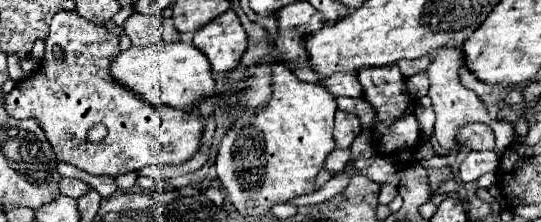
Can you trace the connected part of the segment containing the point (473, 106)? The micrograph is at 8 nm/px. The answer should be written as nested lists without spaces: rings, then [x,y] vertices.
[[[440,48],[434,52],[434,62],[428,68],[428,76],[430,76],[430,92],[428,96],[432,98],[432,106],[436,112],[436,126],[434,126],[434,138],[438,140],[438,144],[444,150],[454,150],[456,148],[456,136],[460,132],[462,126],[470,124],[470,122],[484,122],[488,126],[494,128],[496,132],[496,146],[504,148],[510,146],[514,140],[514,128],[510,122],[494,122],[484,106],[484,102],[478,98],[476,92],[464,88],[460,84],[458,78],[458,70],[464,66],[464,54],[462,50],[454,50],[454,48]]]

